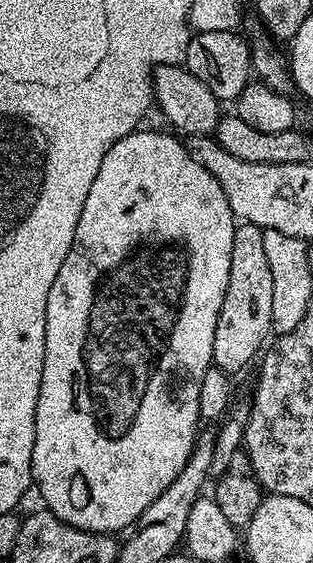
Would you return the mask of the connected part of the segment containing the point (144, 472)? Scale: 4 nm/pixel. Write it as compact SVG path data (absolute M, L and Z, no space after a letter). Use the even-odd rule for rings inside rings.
M136 129L134 132L125 135L121 140L105 152L105 160L101 160L101 168L97 168L97 180L93 180L93 188L89 188L89 196L85 196L85 208L81 208L81 220L77 220L77 232L73 236L73 244L69 248L69 256L65 256L65 264L61 264L61 272L57 272L57 280L53 280L53 288L49 288L49 304L45 312L45 368L41 372L41 392L37 396L37 432L35 433L35 443L33 444L33 464L31 465L31 476L34 489L39 489L39 494L43 497L42 505L48 510L52 510L62 522L69 524L78 530L88 530L94 534L118 535L118 530L126 531L138 523L139 518L177 480L177 472L185 468L189 456L195 447L195 439L200 433L201 419L199 416L199 397L201 396L201 380L205 380L205 372L212 366L211 357L213 356L213 332L217 328L217 316L221 312L221 304L225 300L225 288L229 288L229 260L233 256L233 236L237 219L235 213L229 208L229 200L225 192L221 192L221 184L213 180L213 176L204 166L195 159L194 154L186 145L178 142L180 139L174 133L162 134L159 130Z

